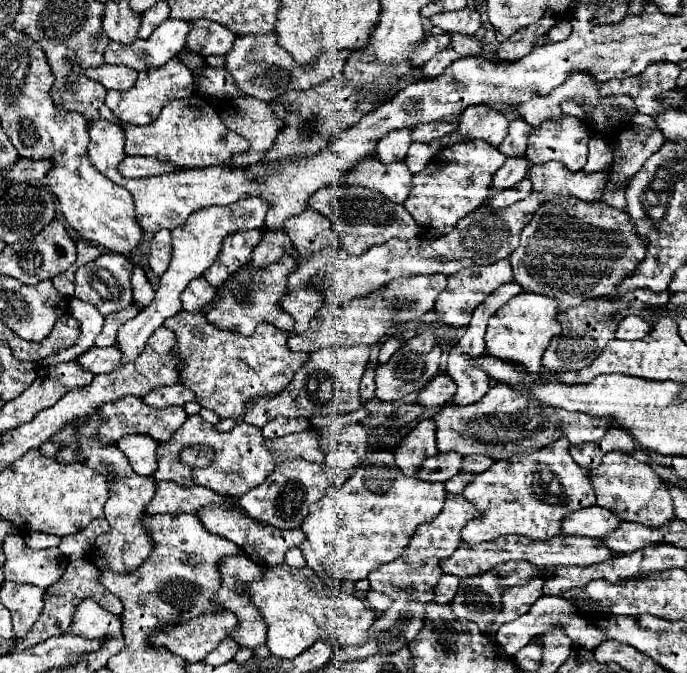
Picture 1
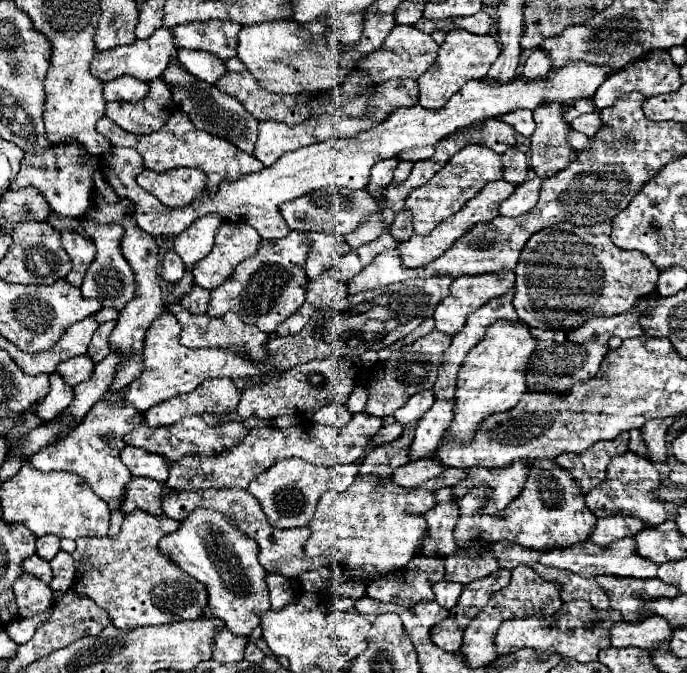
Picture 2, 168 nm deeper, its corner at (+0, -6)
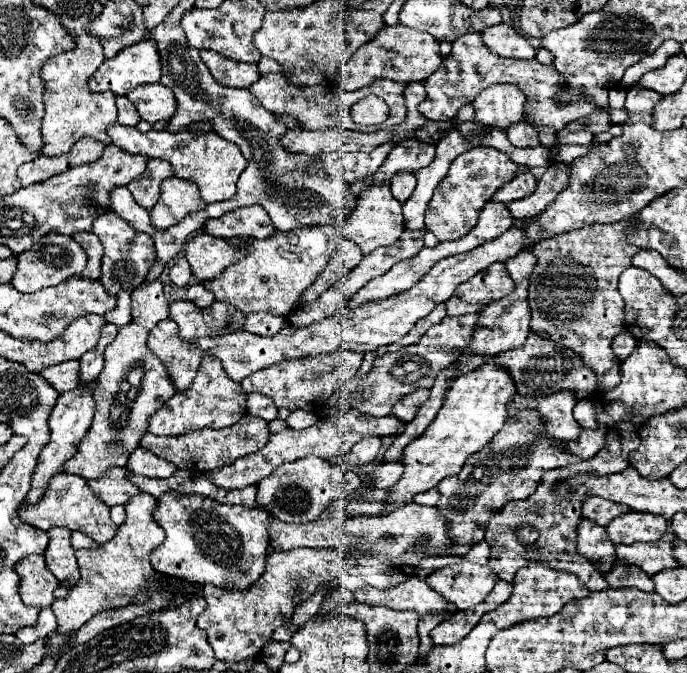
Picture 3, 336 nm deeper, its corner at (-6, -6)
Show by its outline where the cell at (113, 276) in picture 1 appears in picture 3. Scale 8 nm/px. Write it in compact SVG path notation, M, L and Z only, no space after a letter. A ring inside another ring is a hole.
M103 212L101 216L97 216L97 220L93 222L93 232L99 236L99 240L105 248L103 264L101 264L101 278L99 278L99 282L105 286L105 290L111 296L117 296L123 290L131 292L137 286L141 286L145 282L149 268L155 262L153 240L147 234L139 234L129 222L121 220L113 212Z

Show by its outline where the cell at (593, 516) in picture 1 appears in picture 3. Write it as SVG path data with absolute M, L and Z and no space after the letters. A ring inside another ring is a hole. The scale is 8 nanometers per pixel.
M629 512L613 518L605 530L613 544L633 544L655 542L663 536L665 528L667 522L663 516L653 516L647 512Z

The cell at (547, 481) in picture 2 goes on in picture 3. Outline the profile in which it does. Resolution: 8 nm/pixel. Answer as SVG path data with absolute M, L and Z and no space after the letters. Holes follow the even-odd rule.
M581 518L581 524L577 528L577 548L583 556L587 556L591 562L601 562L605 572L611 570L615 562L615 546L607 538L605 528L599 524L593 524L593 520Z

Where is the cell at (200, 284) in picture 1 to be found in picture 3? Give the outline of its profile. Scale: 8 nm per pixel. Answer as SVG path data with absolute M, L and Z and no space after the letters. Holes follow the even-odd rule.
M193 284L187 288L187 300L191 300L199 308L205 308L215 302L215 296L203 284Z

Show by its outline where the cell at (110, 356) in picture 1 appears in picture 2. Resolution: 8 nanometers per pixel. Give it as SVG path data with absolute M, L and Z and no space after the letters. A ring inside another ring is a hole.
M87 354L83 356L75 356L71 360L63 360L61 364L57 364L55 372L65 380L65 384L77 386L79 382L91 378L91 368L95 364L91 364L91 360L87 360Z

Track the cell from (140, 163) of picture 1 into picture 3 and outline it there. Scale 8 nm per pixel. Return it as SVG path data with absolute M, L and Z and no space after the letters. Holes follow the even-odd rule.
M169 178L161 182L161 198L151 210L151 222L155 228L169 228L181 222L189 212L199 212L207 204L199 196L197 184L181 178Z

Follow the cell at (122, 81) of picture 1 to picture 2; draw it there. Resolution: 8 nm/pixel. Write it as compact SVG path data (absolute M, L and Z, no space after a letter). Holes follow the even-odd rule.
M121 76L119 80L113 80L111 84L105 84L103 96L107 102L113 100L125 100L125 102L141 102L149 94L149 84L143 84L141 80L135 80L131 76Z

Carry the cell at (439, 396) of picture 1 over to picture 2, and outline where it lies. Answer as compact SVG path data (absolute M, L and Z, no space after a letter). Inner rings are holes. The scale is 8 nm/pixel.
M423 390L423 392L417 392L415 396L411 396L411 400L407 400L407 404L403 408L399 408L393 418L401 424L411 424L411 422L417 422L425 412L427 408L431 408L435 396L431 390Z

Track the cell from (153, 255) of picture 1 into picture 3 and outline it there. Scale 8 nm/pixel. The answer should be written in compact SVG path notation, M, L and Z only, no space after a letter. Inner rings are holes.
M179 258L173 266L171 266L171 272L169 272L169 278L175 286L187 286L191 284L191 266L185 258Z

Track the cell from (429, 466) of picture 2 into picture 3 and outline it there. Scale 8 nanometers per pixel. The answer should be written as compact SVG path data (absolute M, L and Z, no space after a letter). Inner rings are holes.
M389 462L389 464L379 464L371 474L371 482L375 482L375 488L389 488L393 484L397 484L397 480L401 480L403 476L403 464L401 462Z

